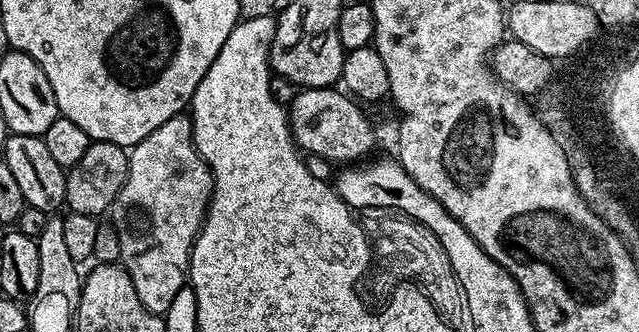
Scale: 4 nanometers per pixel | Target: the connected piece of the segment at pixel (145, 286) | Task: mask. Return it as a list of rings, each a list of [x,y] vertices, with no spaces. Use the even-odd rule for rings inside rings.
[[[188,115],[172,117],[162,127],[150,131],[146,139],[131,146],[128,153],[128,174],[122,191],[114,199],[110,210],[110,224],[118,235],[121,244],[120,261],[124,270],[138,291],[138,299],[151,313],[167,314],[174,295],[186,288],[189,280],[191,251],[195,245],[208,204],[212,201],[212,173],[208,164],[200,158],[196,144],[192,141],[192,118]]]

